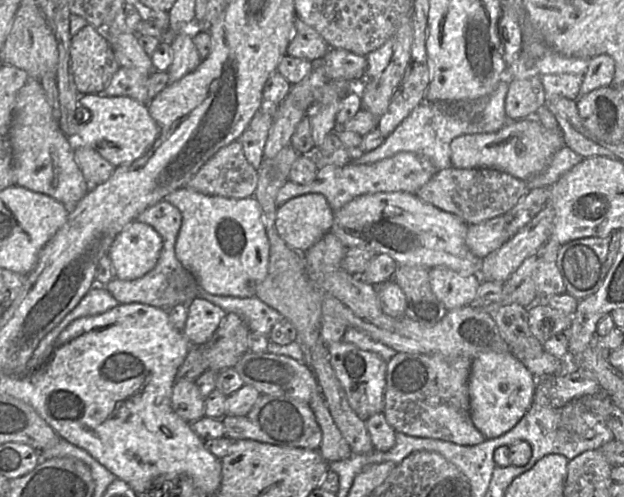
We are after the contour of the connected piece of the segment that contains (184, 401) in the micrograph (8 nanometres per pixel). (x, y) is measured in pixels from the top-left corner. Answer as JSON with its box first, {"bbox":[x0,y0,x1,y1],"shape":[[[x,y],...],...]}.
{"bbox":[171,379,205,422],"shape":[[[180,379],[173,386],[171,406],[186,422],[194,422],[205,415],[204,400],[193,380]]]}

